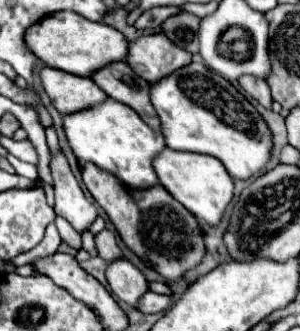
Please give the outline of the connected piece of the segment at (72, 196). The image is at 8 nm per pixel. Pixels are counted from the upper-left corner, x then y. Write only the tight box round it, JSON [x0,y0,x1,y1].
[50,152,98,232]

